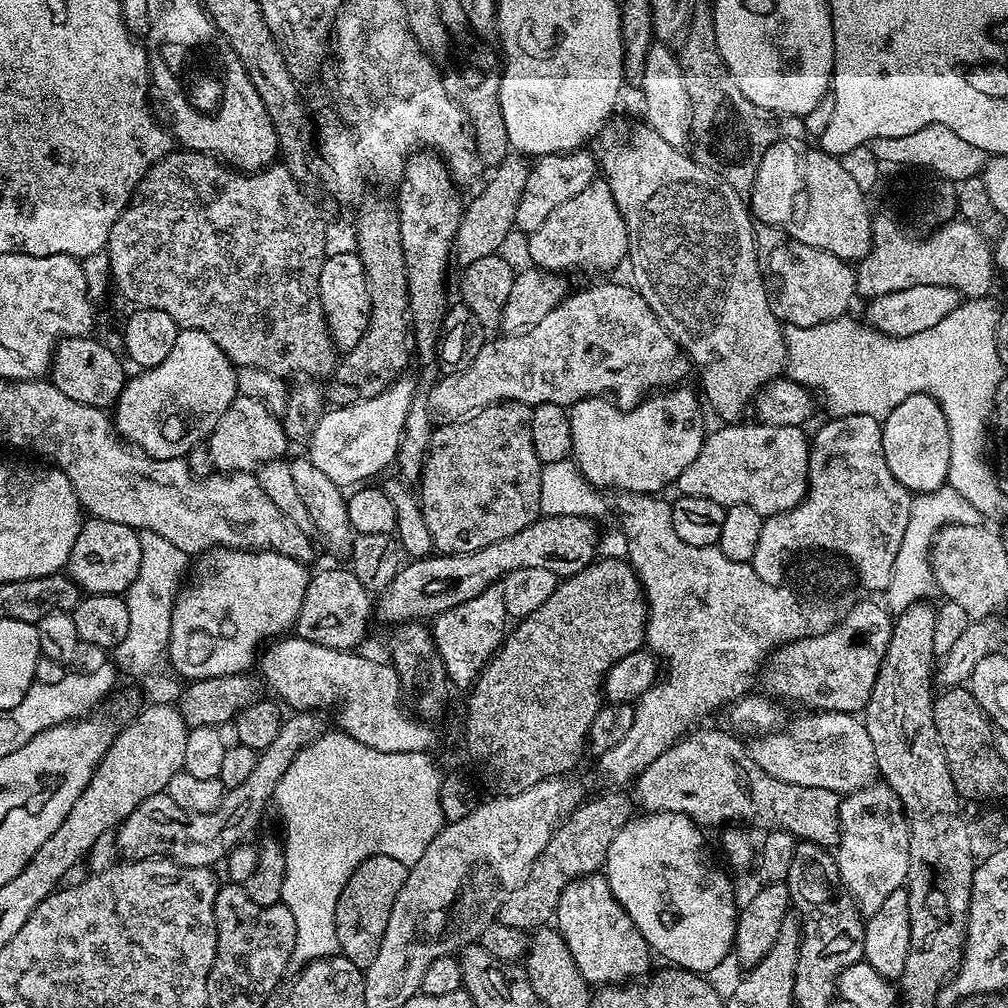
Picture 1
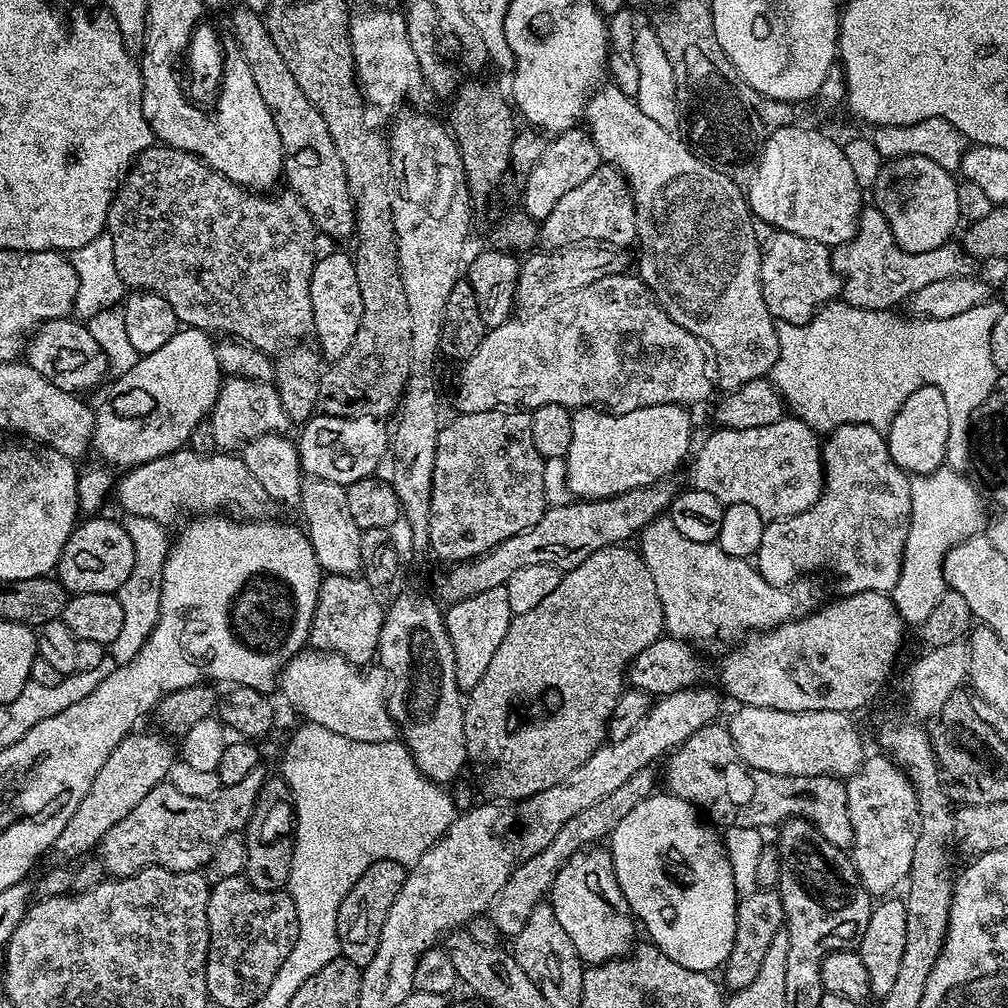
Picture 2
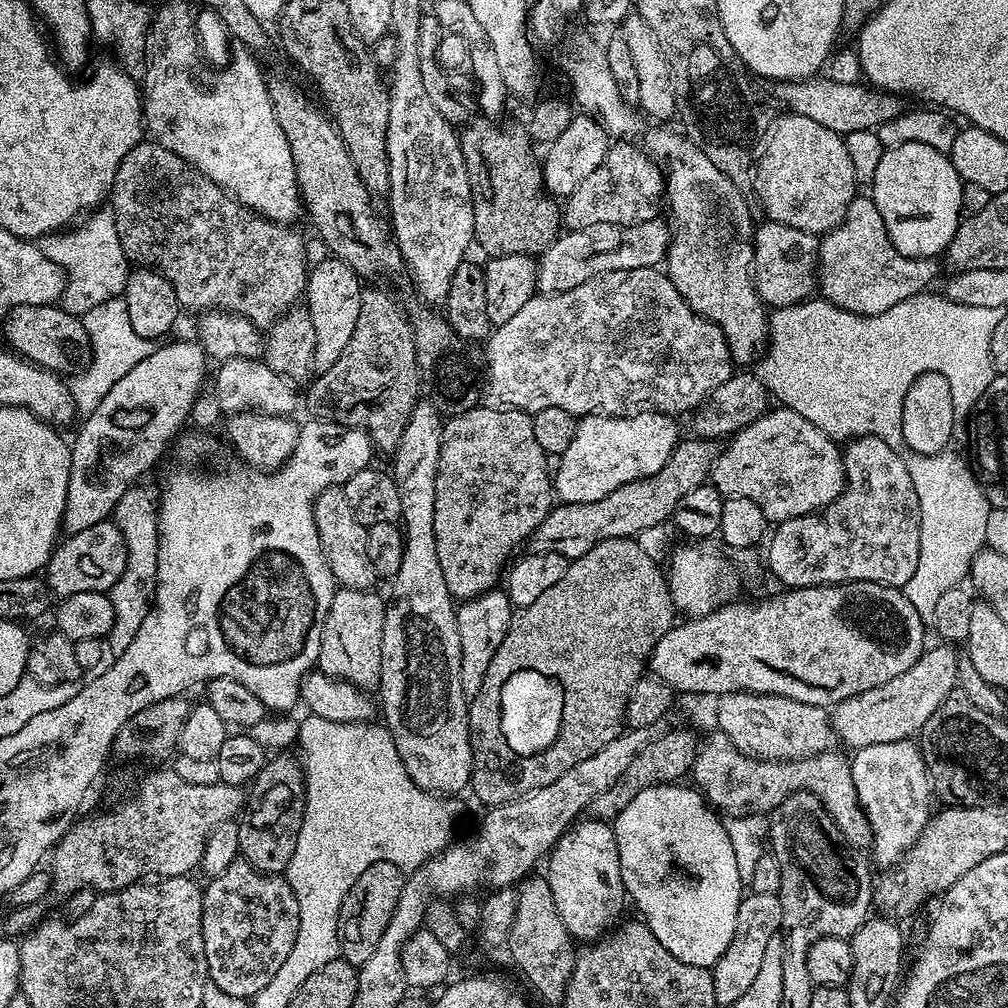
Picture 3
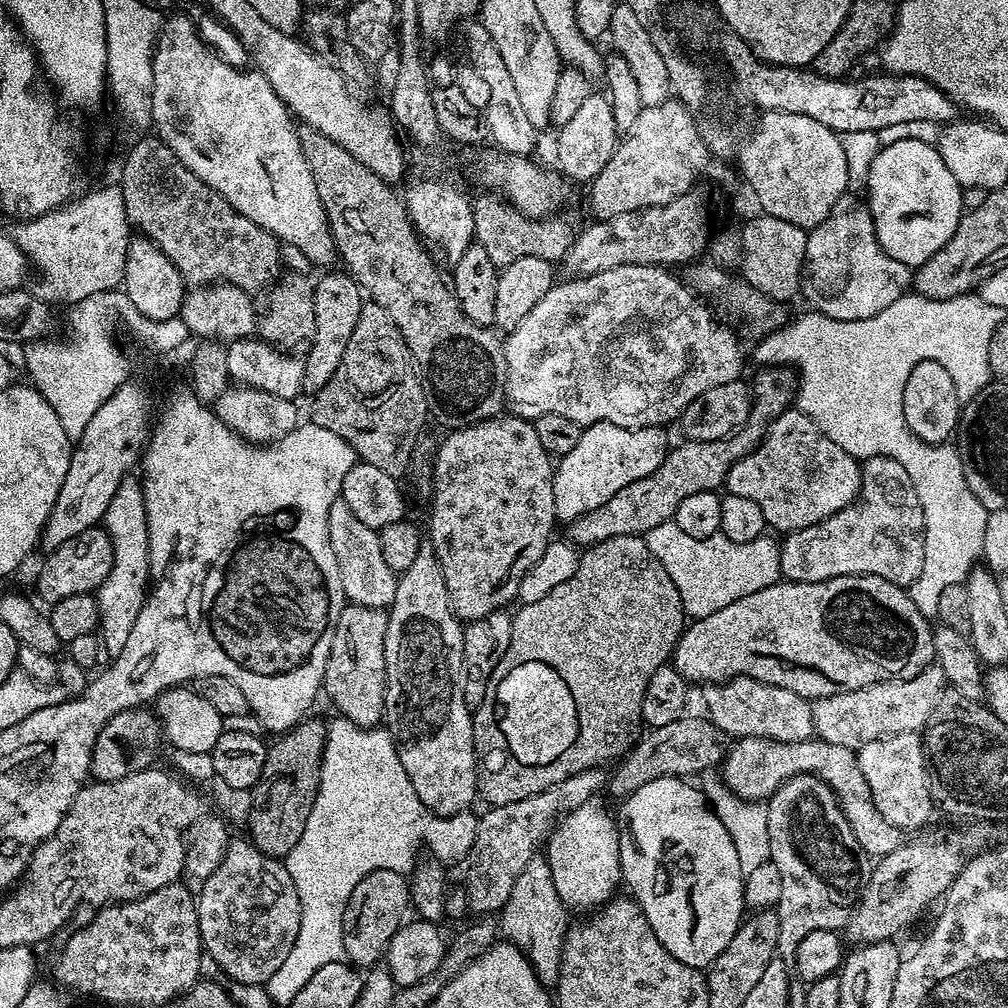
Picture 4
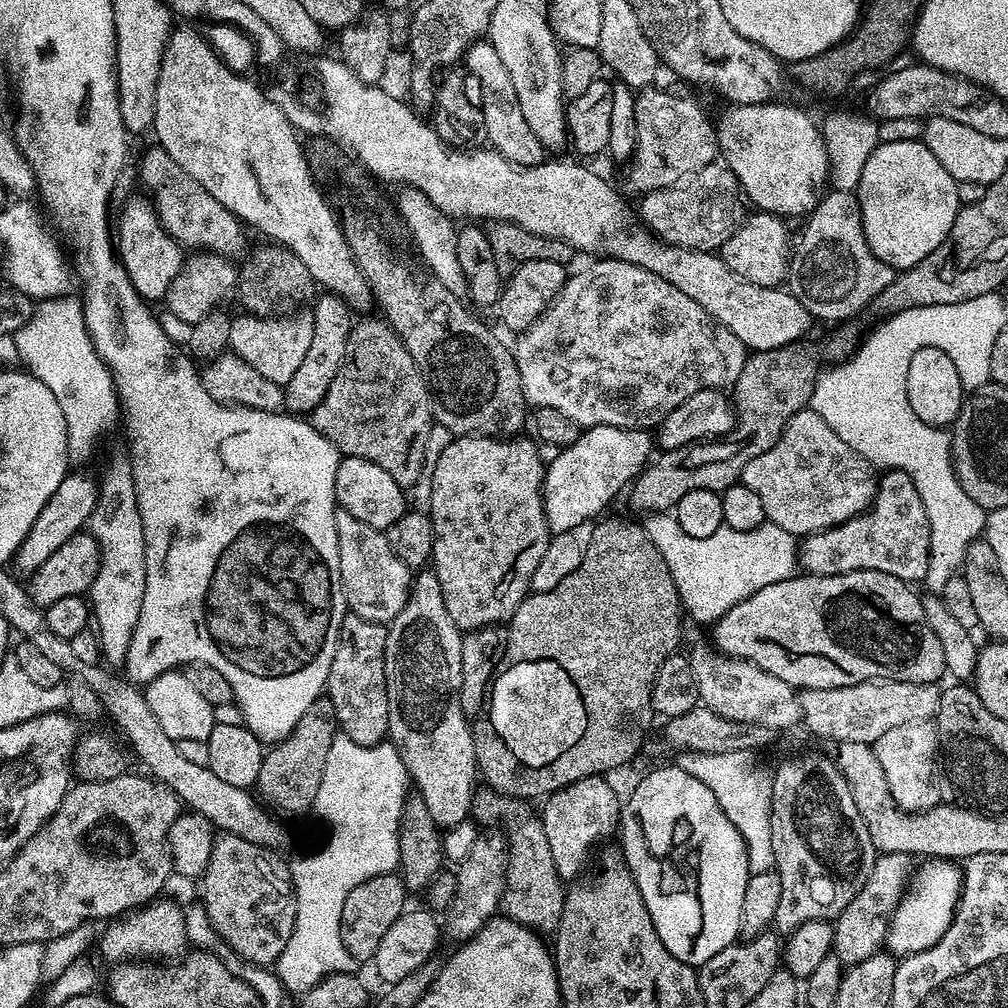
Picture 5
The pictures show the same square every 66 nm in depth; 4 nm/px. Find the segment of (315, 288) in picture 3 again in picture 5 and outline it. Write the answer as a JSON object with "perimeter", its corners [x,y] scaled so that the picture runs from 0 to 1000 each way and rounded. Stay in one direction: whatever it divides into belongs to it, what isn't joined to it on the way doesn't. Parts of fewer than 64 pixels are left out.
{"perimeter":[[[317,292],[313,295],[313,300],[313,304],[310,306],[312,335],[308,335],[308,347],[304,347],[304,355],[300,355],[296,367],[292,367],[292,375],[288,375],[288,379],[281,382],[282,405],[290,411],[309,411],[322,395],[327,379],[331,377],[340,356],[343,355],[344,336],[347,335],[351,322],[351,310],[345,299],[339,295]]]}

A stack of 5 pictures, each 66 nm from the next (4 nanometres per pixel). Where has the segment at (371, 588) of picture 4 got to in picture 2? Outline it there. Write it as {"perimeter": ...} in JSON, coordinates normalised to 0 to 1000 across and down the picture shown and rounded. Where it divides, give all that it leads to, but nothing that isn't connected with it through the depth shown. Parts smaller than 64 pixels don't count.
{"perimeter":[[[306,474],[298,481],[296,507],[302,511],[301,523],[304,525],[306,537],[310,539],[310,545],[318,564],[330,571],[354,570],[359,558],[359,542],[357,541],[359,526],[347,510],[347,501],[343,499],[344,489],[342,481],[326,476]]]}

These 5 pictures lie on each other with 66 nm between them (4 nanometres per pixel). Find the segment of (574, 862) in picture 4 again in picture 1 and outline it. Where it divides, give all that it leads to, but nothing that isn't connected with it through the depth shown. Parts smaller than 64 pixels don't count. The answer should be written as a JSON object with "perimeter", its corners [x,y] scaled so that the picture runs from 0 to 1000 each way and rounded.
{"perimeter":[[[580,867],[565,875],[558,883],[558,891],[554,891],[550,917],[585,978],[627,974],[644,963],[641,931],[637,931],[629,915],[625,915],[625,907],[609,891],[602,868]]]}

